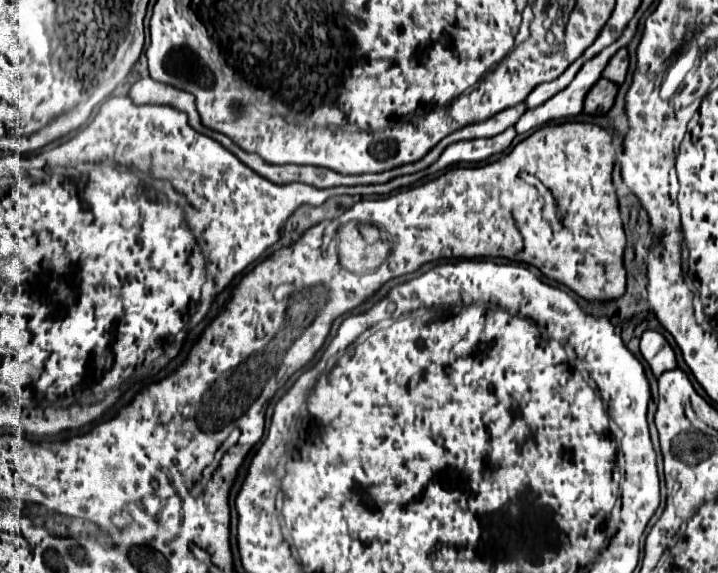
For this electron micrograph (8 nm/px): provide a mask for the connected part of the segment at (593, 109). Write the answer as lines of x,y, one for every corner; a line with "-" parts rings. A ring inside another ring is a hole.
600,78
594,88
590,88
590,92
586,94
584,100
584,114
606,114
616,98
618,86
606,78

